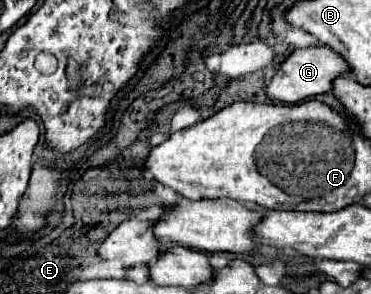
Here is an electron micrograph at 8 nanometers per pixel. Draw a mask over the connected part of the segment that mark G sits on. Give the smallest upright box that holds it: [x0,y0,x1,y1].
[265,45,347,103]

